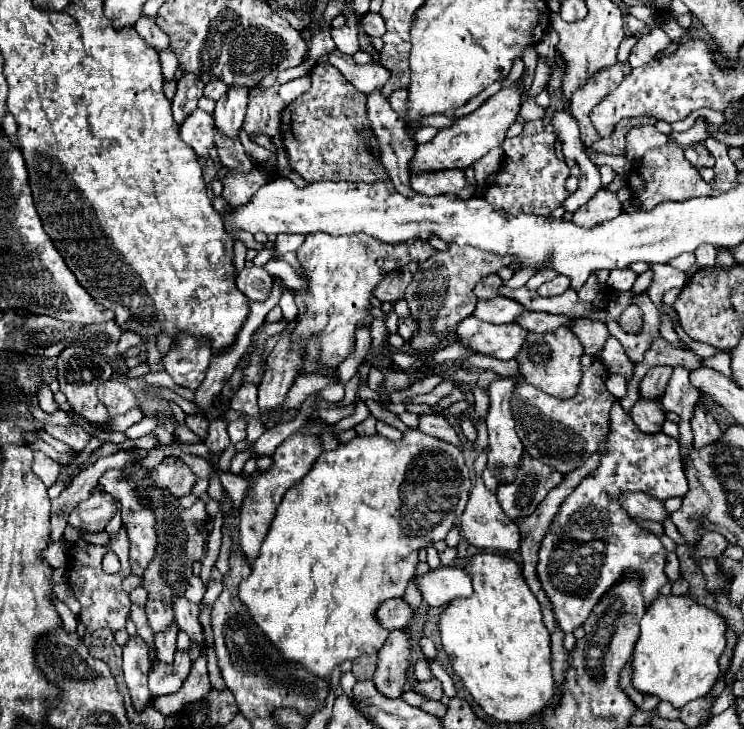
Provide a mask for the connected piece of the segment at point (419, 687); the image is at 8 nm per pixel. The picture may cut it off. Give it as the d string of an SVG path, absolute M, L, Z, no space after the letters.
M433 679L433 681L419 681L419 683L415 683L413 689L423 693L423 695L427 695L429 699L435 699L435 701L439 701L443 697L443 689L441 689L441 683L437 679Z

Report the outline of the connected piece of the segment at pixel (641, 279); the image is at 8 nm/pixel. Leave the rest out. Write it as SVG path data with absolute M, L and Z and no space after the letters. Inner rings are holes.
M645 271L645 273L641 273L641 275L637 277L637 281L635 281L635 285L633 285L633 291L635 291L635 293L647 291L651 283L653 283L653 271Z

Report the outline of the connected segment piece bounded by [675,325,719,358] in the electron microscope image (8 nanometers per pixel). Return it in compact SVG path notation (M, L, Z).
M681 325L675 328L679 338L687 344L691 351L702 358L708 358L719 353L719 350L706 343L692 340L683 330Z

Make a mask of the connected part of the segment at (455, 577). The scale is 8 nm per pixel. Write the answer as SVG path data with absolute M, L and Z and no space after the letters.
M439 567L425 577L419 577L423 599L431 607L447 607L457 597L471 597L471 575L459 567Z

